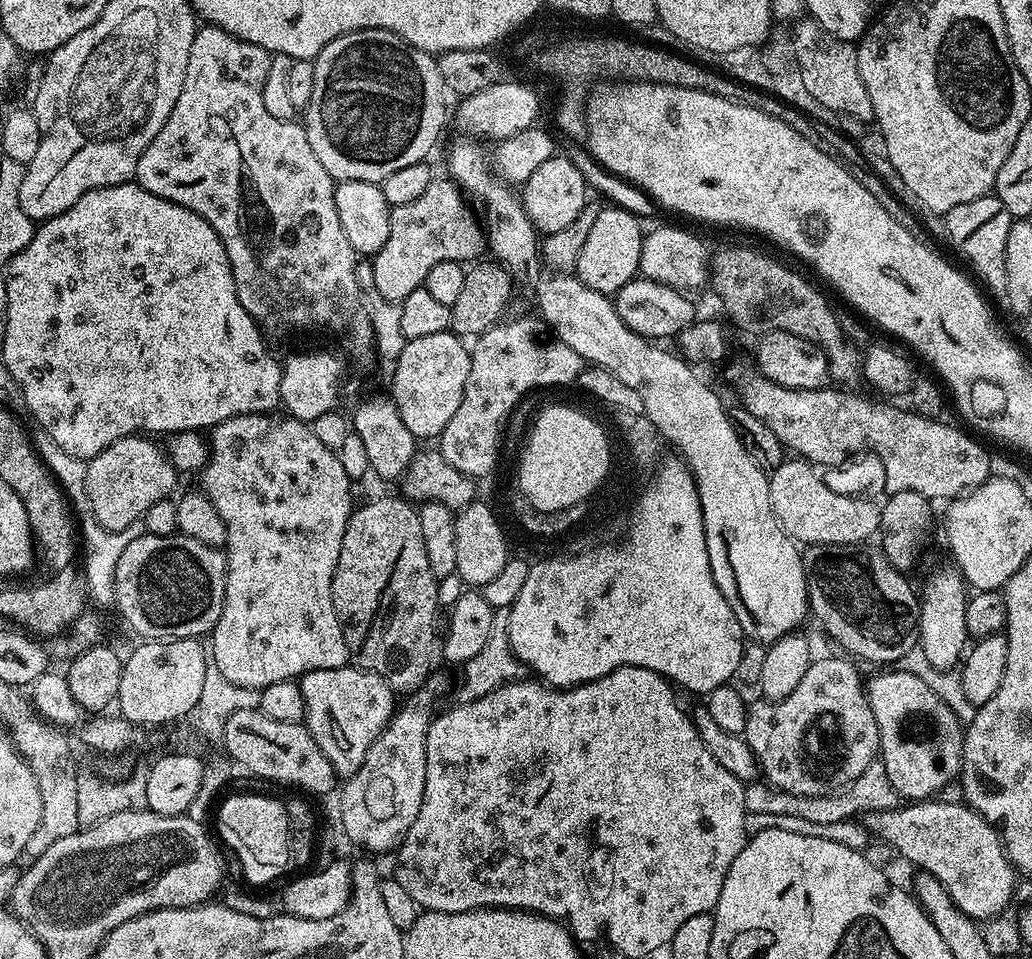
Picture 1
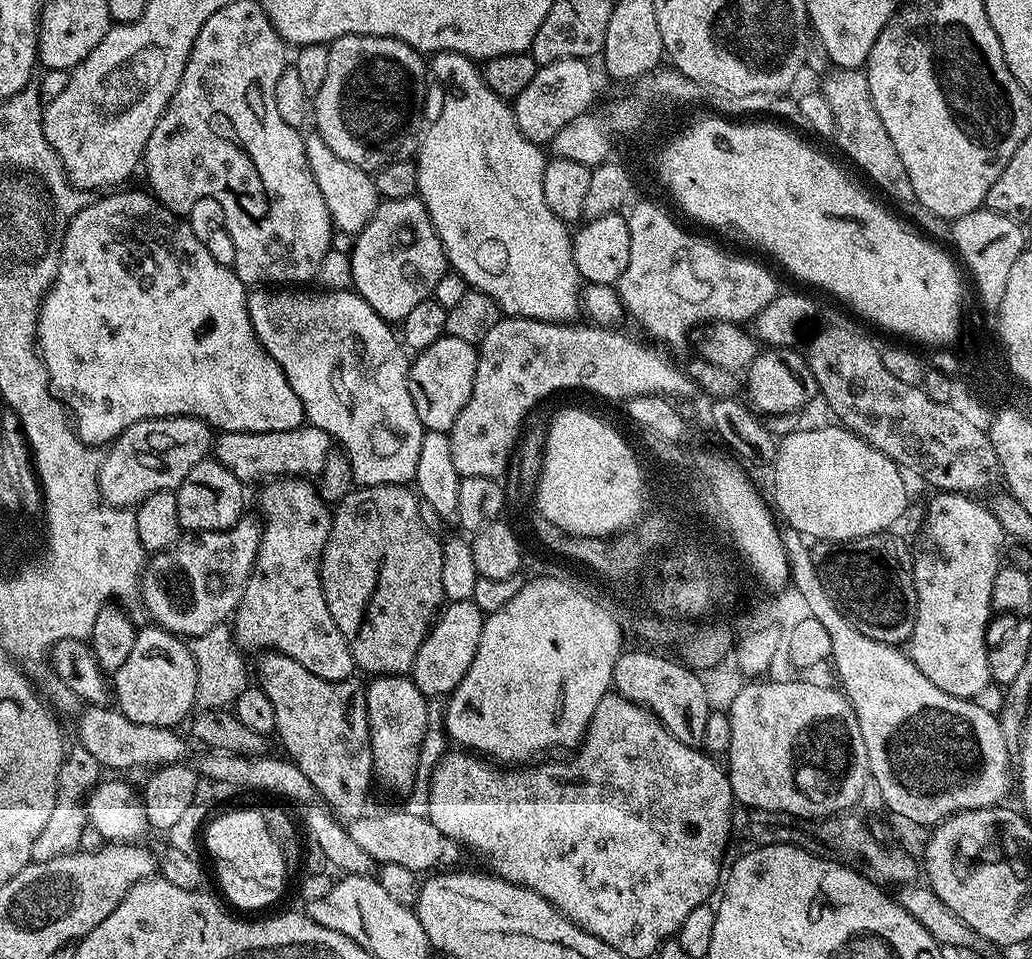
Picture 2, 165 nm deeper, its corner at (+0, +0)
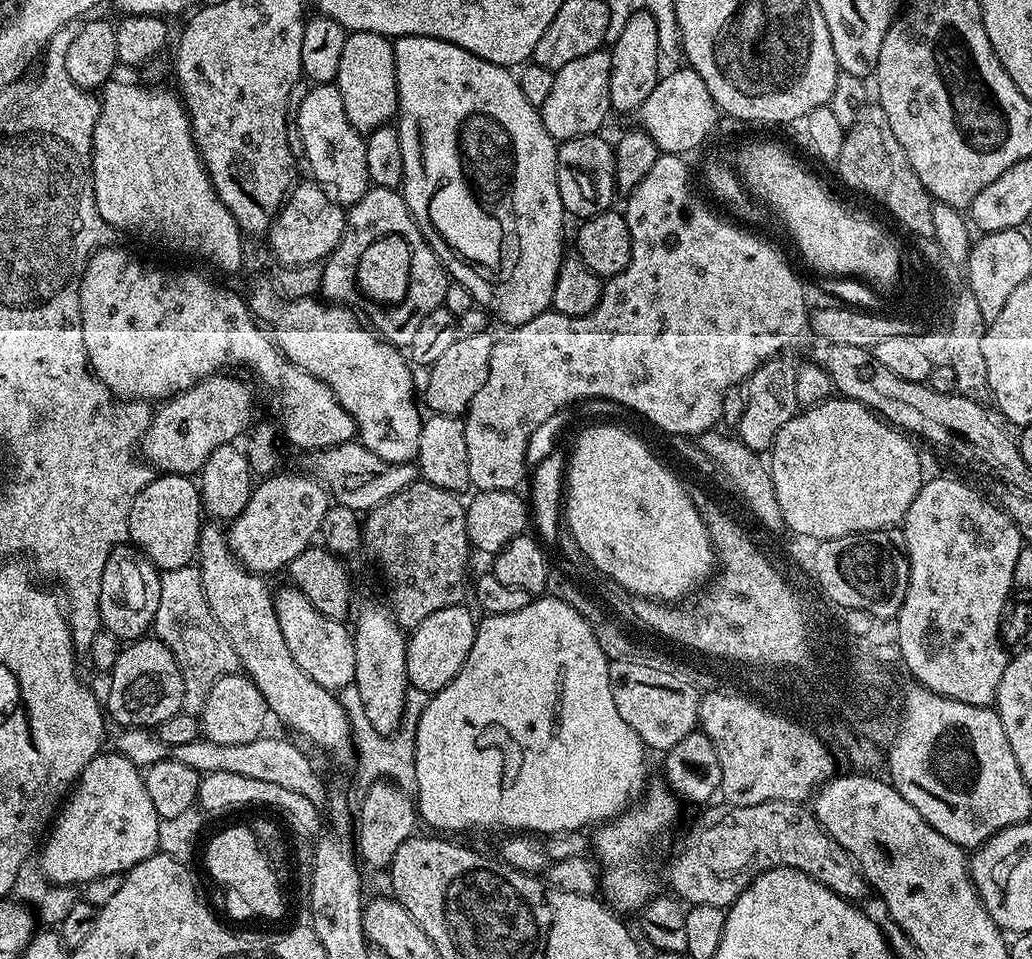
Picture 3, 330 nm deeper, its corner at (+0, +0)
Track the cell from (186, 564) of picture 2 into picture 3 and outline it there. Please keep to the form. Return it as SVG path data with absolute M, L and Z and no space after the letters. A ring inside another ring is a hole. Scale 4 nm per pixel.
M282 472L261 479L253 487L250 502L246 502L246 510L231 521L227 529L228 545L232 547L232 553L244 563L246 568L257 574L269 574L268 572L276 572L279 568L280 571L287 569L289 562L298 558L302 550L313 547L315 540L312 539L315 536L317 539L324 523L324 516L330 507L328 489L319 480L308 474L299 476L296 472Z

